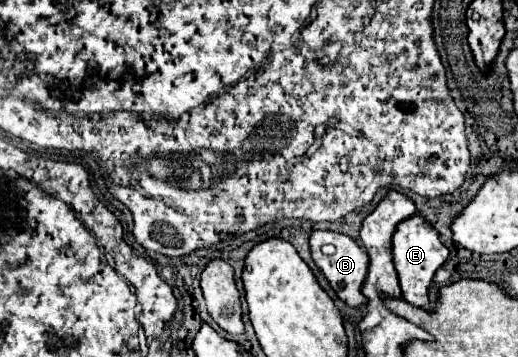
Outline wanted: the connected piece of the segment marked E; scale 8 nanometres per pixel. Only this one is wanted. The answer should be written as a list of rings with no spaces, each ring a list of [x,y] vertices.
[[[413,214],[407,220],[403,220],[401,224],[397,224],[397,230],[393,234],[393,260],[395,260],[397,274],[399,274],[403,298],[409,304],[429,310],[427,288],[433,280],[435,270],[445,264],[447,256],[449,256],[449,250],[441,244],[437,230],[421,214]]]

